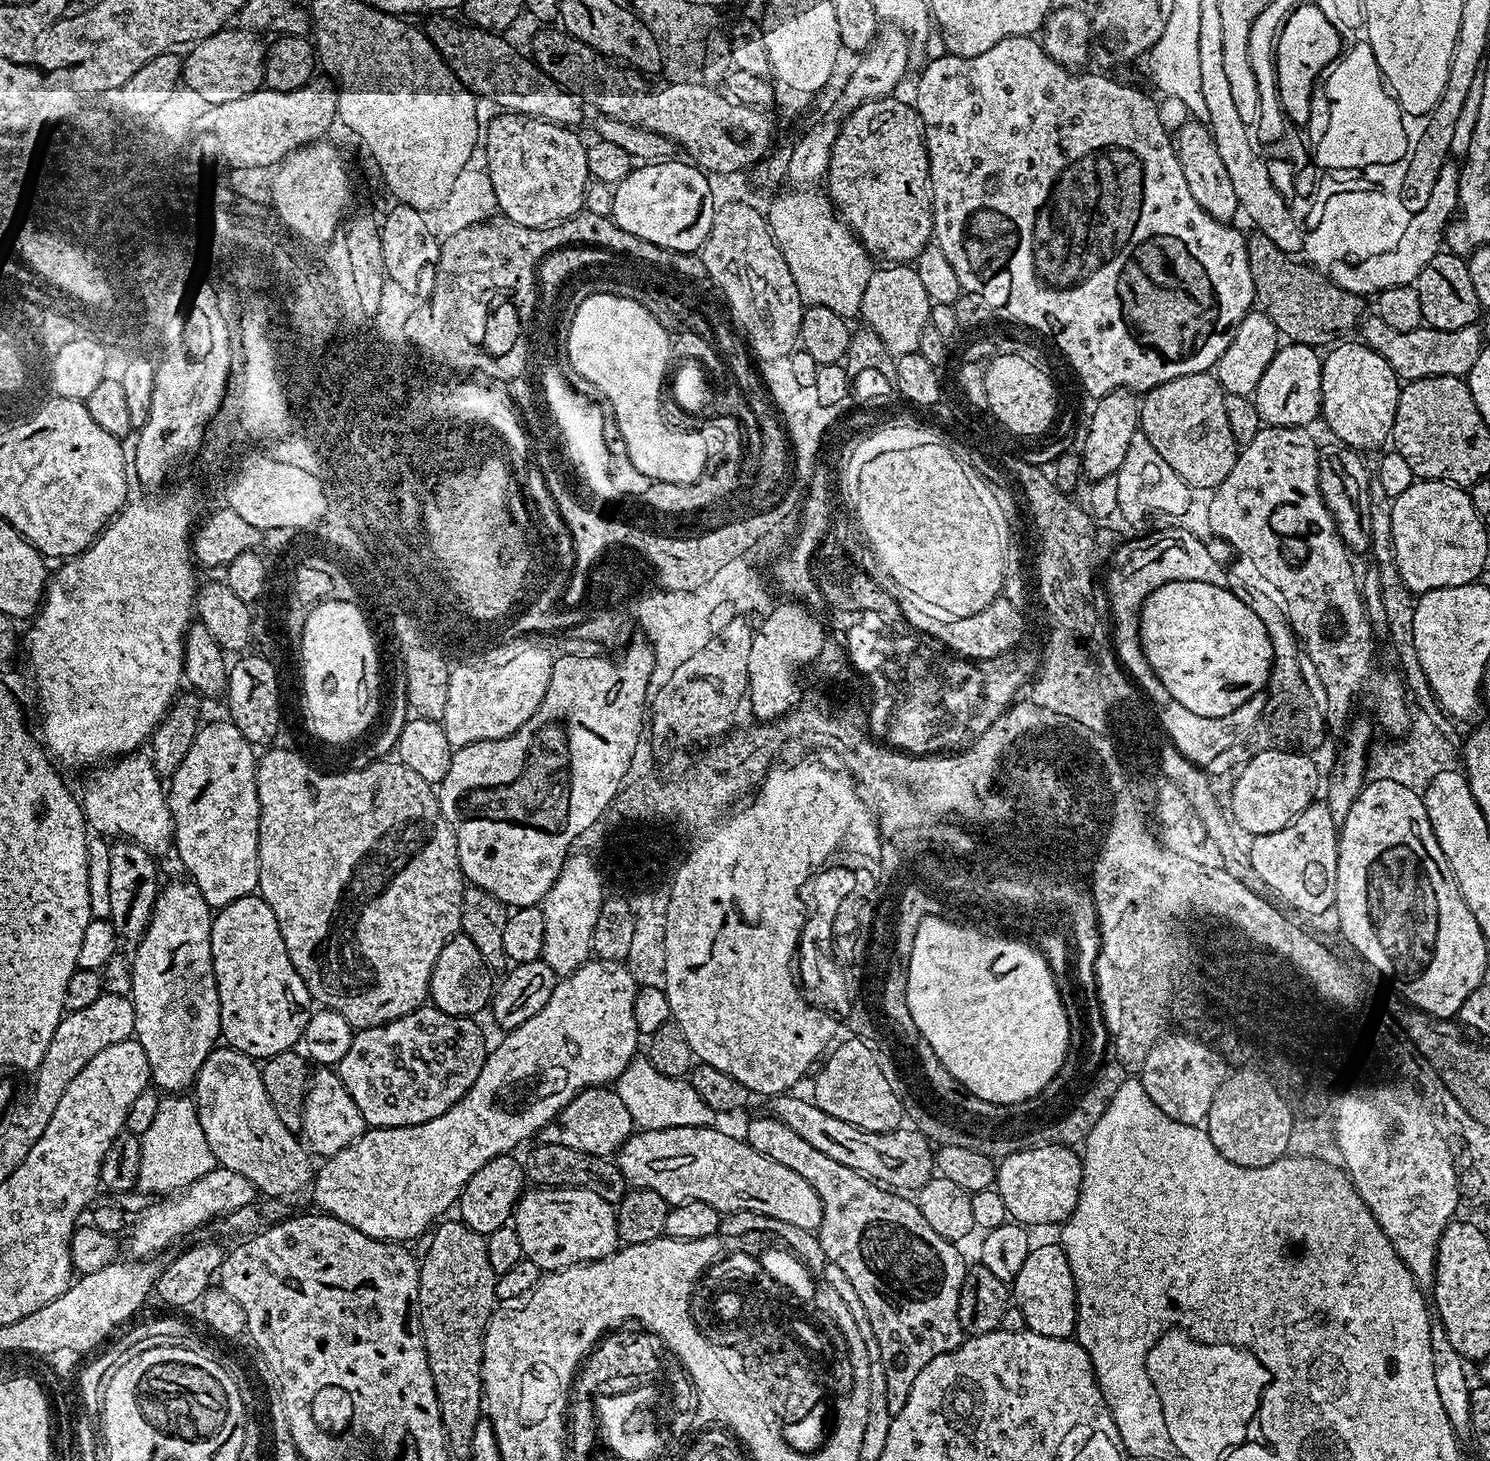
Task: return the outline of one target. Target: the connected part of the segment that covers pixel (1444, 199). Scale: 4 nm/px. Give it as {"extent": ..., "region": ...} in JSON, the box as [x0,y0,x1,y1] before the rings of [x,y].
{"extent":[1326,162,1460,298],"region":[[[1447,162],[1438,170],[1438,176],[1434,181],[1430,198],[1422,209],[1414,213],[1410,224],[1398,238],[1398,242],[1389,250],[1377,256],[1366,256],[1355,262],[1348,260],[1335,260],[1327,265],[1326,275],[1342,290],[1363,298],[1372,298],[1382,290],[1390,290],[1394,286],[1415,285],[1418,274],[1426,267],[1426,262],[1434,258],[1434,254],[1442,251],[1442,245],[1446,240],[1448,225],[1452,223],[1458,212],[1460,199],[1460,168]]]}

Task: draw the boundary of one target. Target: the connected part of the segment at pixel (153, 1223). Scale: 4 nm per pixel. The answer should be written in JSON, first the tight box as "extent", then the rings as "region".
{"extent":[126,1166,258,1258],"region":[[[217,1166],[214,1170],[210,1170],[210,1174],[202,1174],[198,1182],[190,1182],[190,1186],[181,1191],[157,1199],[148,1209],[137,1215],[130,1228],[132,1237],[129,1238],[128,1244],[126,1240],[127,1251],[129,1248],[133,1252],[131,1255],[136,1258],[155,1257],[155,1252],[170,1247],[175,1240],[182,1239],[195,1228],[208,1223],[211,1225],[228,1212],[242,1210],[242,1206],[256,1204],[257,1200],[258,1193],[250,1178],[245,1178],[243,1174],[229,1168]]]}

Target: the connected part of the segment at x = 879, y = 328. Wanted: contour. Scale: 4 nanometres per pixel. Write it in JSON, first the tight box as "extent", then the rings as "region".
{"extent":[858,263,932,356],"region":[[[907,263],[888,264],[877,267],[870,274],[858,316],[864,319],[863,327],[876,334],[892,356],[905,356],[918,352],[922,330],[932,318],[932,306],[932,300],[922,287],[915,267]]]}

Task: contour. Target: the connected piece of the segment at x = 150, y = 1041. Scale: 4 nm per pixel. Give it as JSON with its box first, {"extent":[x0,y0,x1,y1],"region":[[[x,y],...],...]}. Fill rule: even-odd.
{"extent":[130,882,220,1094],"region":[[[168,882],[159,889],[148,928],[131,953],[133,986],[130,997],[136,1015],[135,1040],[146,1050],[150,1080],[161,1093],[180,1094],[196,1083],[202,1062],[217,1047],[220,1035],[220,1003],[212,965],[213,909],[202,898],[202,890],[191,882]]]}

